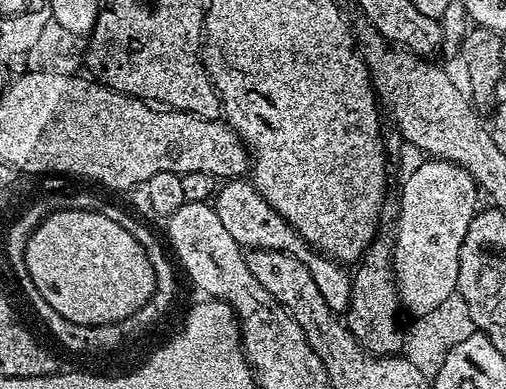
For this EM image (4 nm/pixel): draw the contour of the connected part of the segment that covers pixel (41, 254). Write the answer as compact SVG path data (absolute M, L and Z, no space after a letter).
M66 208L61 212L53 212L42 219L39 227L33 231L29 241L25 243L25 265L31 274L31 282L39 294L63 318L80 324L120 324L128 321L141 306L152 298L156 288L156 276L151 262L139 241L119 222L103 215L100 210L88 208Z

